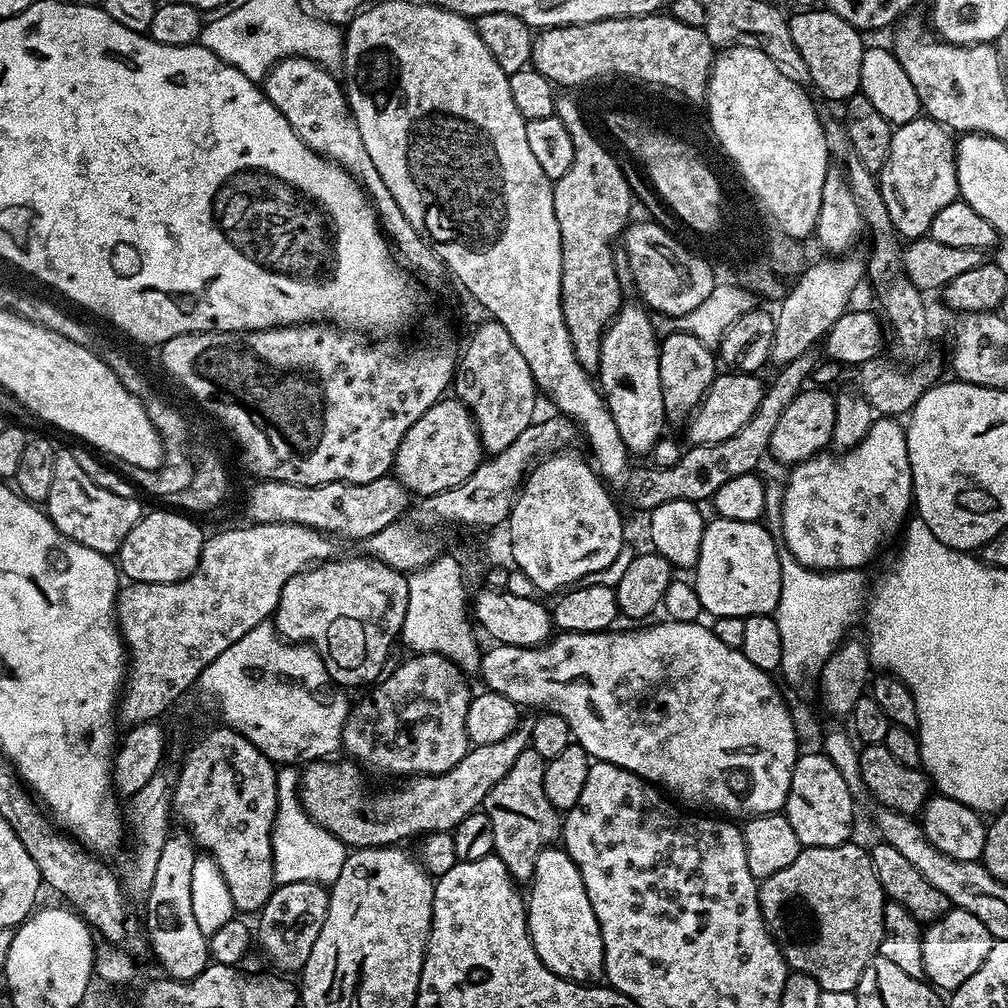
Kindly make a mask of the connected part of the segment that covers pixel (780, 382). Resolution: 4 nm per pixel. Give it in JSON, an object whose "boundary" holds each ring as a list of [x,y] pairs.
{"boundary":[[[813,350],[806,354],[798,354],[786,365],[779,369],[780,372],[773,378],[764,389],[764,398],[758,404],[758,410],[734,438],[726,438],[726,442],[714,442],[713,444],[694,444],[687,450],[682,451],[681,457],[674,466],[669,468],[658,468],[647,466],[648,468],[633,467],[629,471],[626,481],[628,496],[643,510],[651,510],[662,506],[662,502],[674,502],[675,500],[695,500],[697,502],[711,501],[712,496],[730,478],[742,478],[742,474],[753,474],[760,464],[763,456],[769,455],[770,437],[774,434],[774,429],[778,427],[778,421],[782,419],[782,414],[786,406],[802,389],[809,383],[812,372],[816,365],[822,360],[821,353]]]}

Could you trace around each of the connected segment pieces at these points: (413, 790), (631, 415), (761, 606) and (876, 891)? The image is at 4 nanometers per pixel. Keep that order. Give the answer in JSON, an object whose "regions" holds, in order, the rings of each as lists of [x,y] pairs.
{"regions":[[[[522,722],[502,742],[486,742],[469,747],[468,752],[450,770],[443,772],[441,776],[414,776],[403,781],[401,788],[396,788],[393,792],[380,792],[375,796],[368,792],[364,785],[365,773],[361,765],[353,762],[351,759],[336,760],[340,758],[321,758],[313,760],[303,765],[299,773],[300,786],[300,805],[306,810],[306,814],[318,826],[322,826],[330,834],[334,834],[349,849],[358,848],[383,848],[385,846],[396,846],[407,836],[423,837],[430,832],[452,832],[457,824],[461,824],[466,817],[477,811],[483,805],[484,799],[506,778],[506,770],[514,766],[514,761],[518,754],[522,754],[530,747],[532,742],[532,725],[528,722]]],[[[625,303],[604,332],[598,384],[604,403],[614,418],[614,426],[618,426],[618,434],[622,442],[626,442],[629,453],[633,457],[647,457],[665,435],[666,417],[662,402],[662,378],[658,374],[660,340],[652,325],[653,317],[649,309],[636,304]]],[[[709,519],[694,569],[694,587],[703,611],[712,618],[773,615],[782,590],[780,554],[777,537],[763,523]]],[[[855,842],[839,844],[838,846],[822,846],[821,848],[801,847],[798,858],[794,858],[794,862],[790,862],[790,866],[785,866],[783,870],[778,870],[778,874],[770,874],[770,878],[759,881],[758,887],[760,889],[762,918],[766,922],[768,931],[776,939],[776,944],[780,947],[780,952],[784,956],[784,961],[787,962],[789,969],[814,978],[814,982],[818,982],[821,992],[855,992],[858,982],[866,970],[866,966],[879,953],[882,934],[884,933],[884,905],[886,897],[882,886],[878,882],[878,874],[874,874],[874,866],[872,865],[869,849],[867,847],[859,848]]]]}

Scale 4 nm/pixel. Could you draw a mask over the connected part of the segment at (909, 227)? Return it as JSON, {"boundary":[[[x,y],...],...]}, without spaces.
{"boundary":[[[927,118],[899,125],[890,138],[890,152],[878,179],[882,202],[886,202],[897,236],[911,242],[928,235],[938,210],[950,206],[960,195],[953,133],[938,121]]]}

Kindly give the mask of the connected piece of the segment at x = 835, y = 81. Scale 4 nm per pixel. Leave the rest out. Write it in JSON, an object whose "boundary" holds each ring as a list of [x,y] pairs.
{"boundary":[[[815,6],[807,10],[796,10],[788,16],[790,38],[794,38],[794,46],[798,46],[798,54],[806,62],[806,70],[810,70],[810,84],[817,88],[828,100],[847,102],[851,96],[860,92],[862,78],[862,54],[866,47],[861,29],[850,26],[838,14],[829,12],[827,7]]]}

